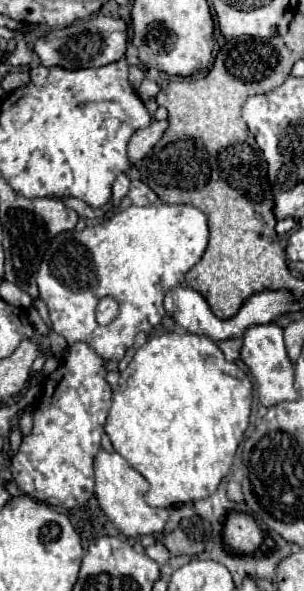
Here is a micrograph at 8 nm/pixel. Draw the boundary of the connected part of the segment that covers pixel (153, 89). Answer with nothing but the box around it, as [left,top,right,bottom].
[137,78,159,102]

